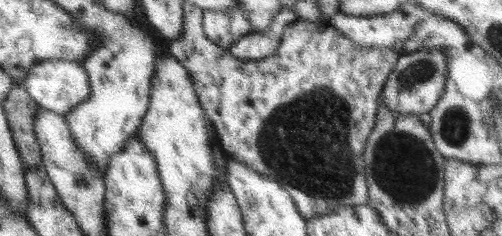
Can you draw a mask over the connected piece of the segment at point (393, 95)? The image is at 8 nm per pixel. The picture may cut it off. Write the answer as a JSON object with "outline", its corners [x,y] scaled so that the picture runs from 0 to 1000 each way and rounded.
{"outline":[[[873,199],[797,233],[789,280],[777,305],[773,339],[765,347],[761,411],[765,445],[789,483],[835,483],[861,470],[873,419],[884,398],[888,356],[888,280],[892,242]]]}

